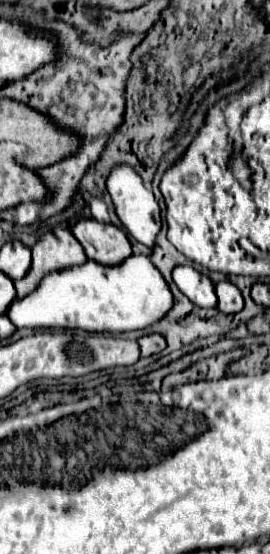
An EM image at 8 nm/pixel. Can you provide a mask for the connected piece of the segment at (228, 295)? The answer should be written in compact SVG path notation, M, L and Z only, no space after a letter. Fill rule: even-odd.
M217 282L215 284L215 294L219 298L217 302L217 308L225 314L233 314L233 312L239 312L243 308L243 296L241 296L241 290L231 284L231 282Z

